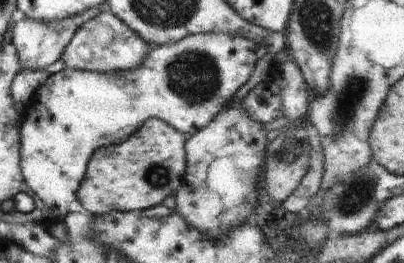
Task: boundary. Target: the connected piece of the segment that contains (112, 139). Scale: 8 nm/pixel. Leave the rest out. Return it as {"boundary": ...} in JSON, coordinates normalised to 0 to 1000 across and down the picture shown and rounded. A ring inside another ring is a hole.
{"boundary":[[[550,125],[470,133],[438,163],[371,183],[349,251],[324,270],[235,278],[228,270],[196,270],[161,259],[156,270],[146,270],[134,285],[121,289],[109,308],[109,319],[104,319],[89,350],[82,350],[79,373],[67,380],[67,392],[54,418],[54,449],[47,479],[52,525],[50,631],[64,700],[69,700],[69,707],[97,745],[97,757],[109,768],[116,795],[136,821],[139,844],[153,844],[163,810],[171,806],[173,776],[191,757],[191,722],[196,719],[200,692],[208,684],[218,612],[240,563],[282,555],[307,540],[366,452],[403,456],[411,471],[431,483],[443,506],[450,506],[463,525],[473,521],[495,490],[502,490],[505,479],[510,479],[515,464],[545,426],[545,414],[569,384],[577,365],[582,365],[579,357],[589,350],[589,338],[614,312],[614,297],[619,297],[634,236],[639,236],[639,228],[644,228],[658,202],[653,190],[656,183],[651,175],[594,133],[557,133]]]}

